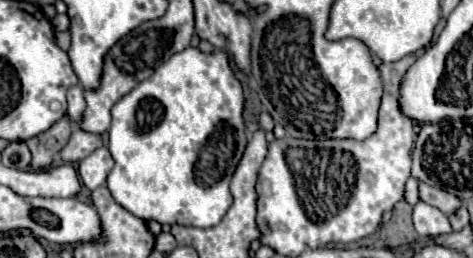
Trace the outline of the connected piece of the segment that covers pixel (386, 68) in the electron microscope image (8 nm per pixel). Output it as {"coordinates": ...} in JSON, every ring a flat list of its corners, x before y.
{"coordinates":[[410,54,410,56,404,56,402,60,398,62,390,62,390,64,380,64,378,70,380,70,380,76,382,76,382,84,384,84,384,90,398,96,400,94,400,82,404,78,404,74,408,72,408,68,412,66,412,62,416,62,416,56]]}

